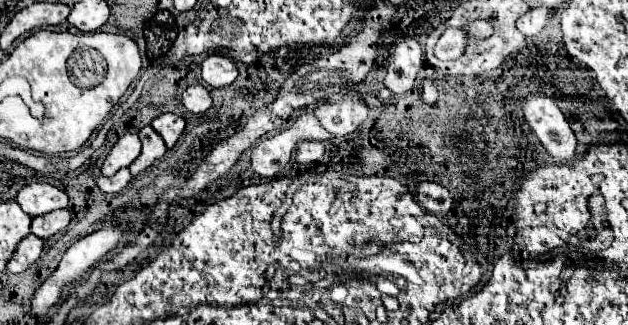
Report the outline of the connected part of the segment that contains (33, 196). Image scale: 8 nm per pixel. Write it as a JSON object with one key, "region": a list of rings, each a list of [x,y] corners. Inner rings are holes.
{"region":[[[34,182],[34,184],[24,186],[18,192],[16,202],[20,204],[20,208],[26,214],[40,216],[40,214],[48,214],[58,208],[66,208],[68,196],[62,190],[58,190],[56,186],[50,186],[44,182]]]}

